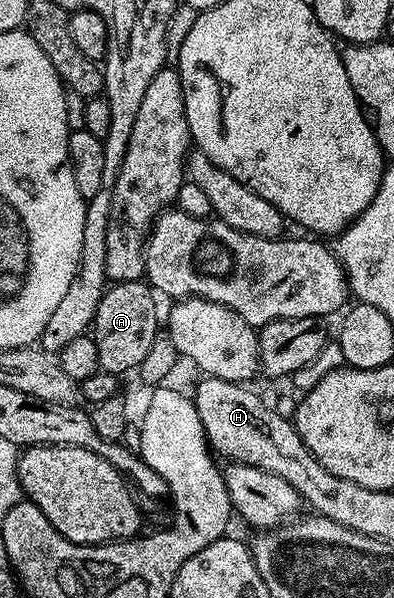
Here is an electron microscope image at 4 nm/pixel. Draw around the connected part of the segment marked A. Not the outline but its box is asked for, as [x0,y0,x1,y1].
[93,280,161,374]

